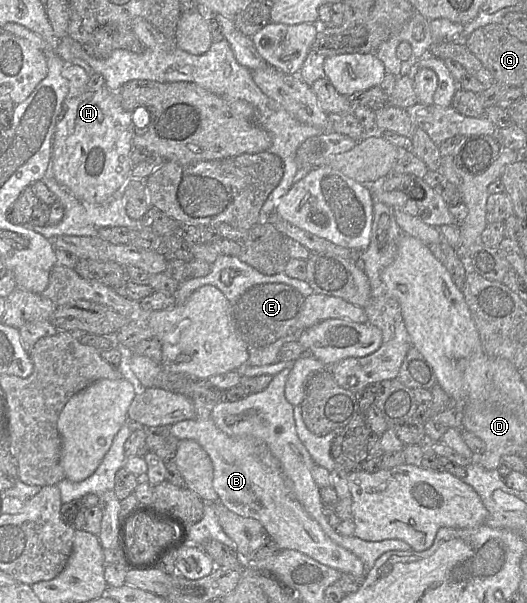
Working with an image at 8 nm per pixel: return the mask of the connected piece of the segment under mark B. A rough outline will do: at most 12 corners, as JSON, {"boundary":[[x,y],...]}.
{"boundary":[[211,406],[169,430],[213,463],[219,502],[280,550],[366,577],[291,494],[266,442],[231,437]]}

